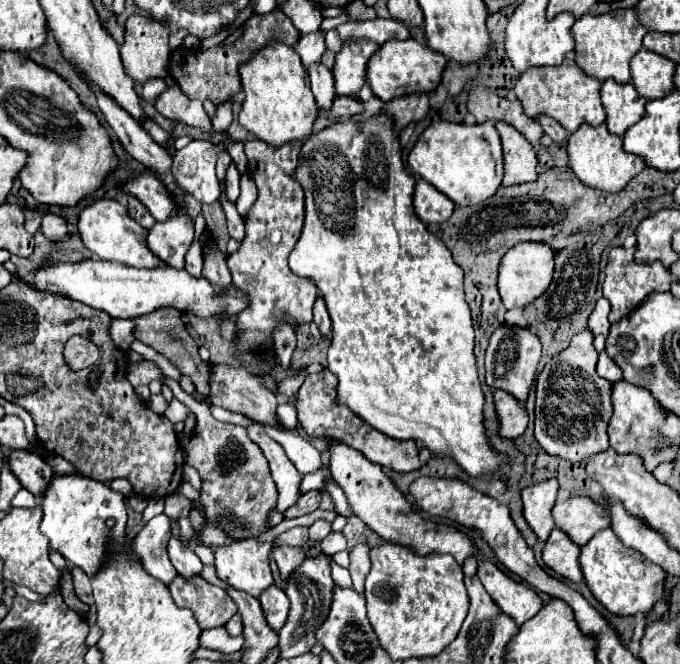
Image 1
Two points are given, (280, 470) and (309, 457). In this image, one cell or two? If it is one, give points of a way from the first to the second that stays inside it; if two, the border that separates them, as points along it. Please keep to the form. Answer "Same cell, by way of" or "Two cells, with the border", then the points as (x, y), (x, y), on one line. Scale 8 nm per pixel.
Two cells, with the border (264, 425), (266, 433), (283, 446), (283, 450), (285, 450), (289, 460), (293, 462), (298, 471), (303, 475)

